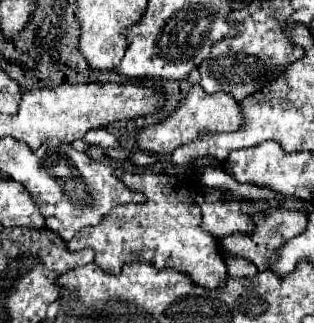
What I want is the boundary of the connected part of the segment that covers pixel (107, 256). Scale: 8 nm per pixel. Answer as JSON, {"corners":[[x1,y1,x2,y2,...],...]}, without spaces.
{"corners":[[118,168,116,176,130,190,142,192,146,196,146,202,118,205,104,216,104,222,78,232,68,242,68,250,76,252,82,248,92,248,96,252,94,262,110,274,118,274,124,264,148,262,158,270,178,270,190,276,192,282,198,286,220,286,220,282,224,282,226,278,226,262,218,254,218,246,212,234,200,228,202,212,194,198,188,196,186,182,176,176,154,174,150,170,130,172]]}

